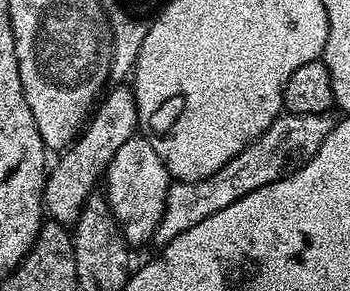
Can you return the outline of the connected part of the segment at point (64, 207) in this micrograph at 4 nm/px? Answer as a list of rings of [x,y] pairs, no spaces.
[[[117,84],[112,88],[96,105],[77,141],[71,147],[65,148],[58,157],[60,160],[54,167],[53,165],[50,167],[46,175],[44,209],[52,221],[68,226],[76,223],[81,211],[84,210],[85,202],[94,193],[95,184],[98,185],[104,177],[105,170],[114,159],[115,153],[119,152],[131,138],[136,137],[140,129],[138,106],[132,89],[125,84]]]

